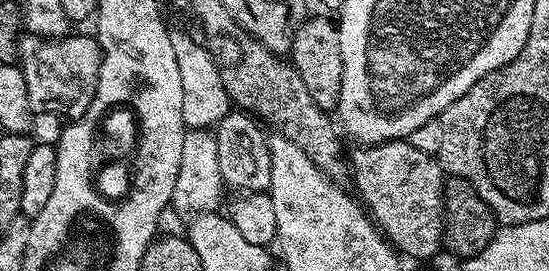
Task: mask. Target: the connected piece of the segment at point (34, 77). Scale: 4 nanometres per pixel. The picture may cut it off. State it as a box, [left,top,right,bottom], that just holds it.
[17,34,103,118]

